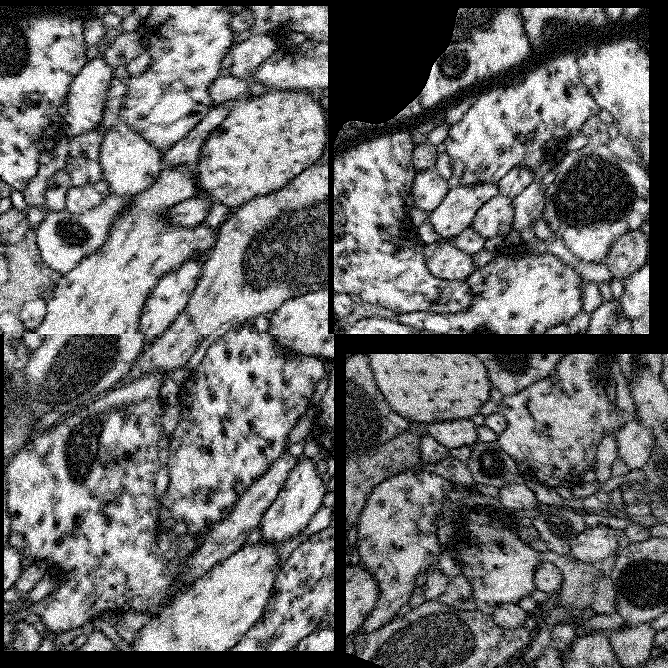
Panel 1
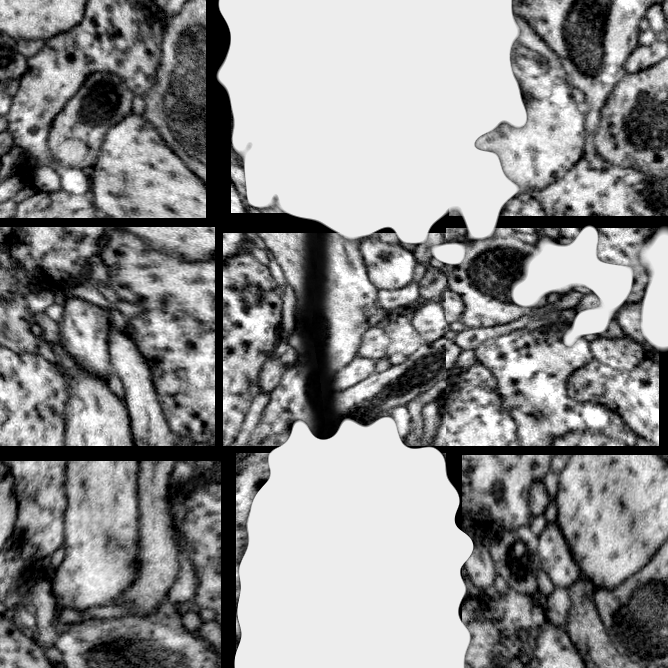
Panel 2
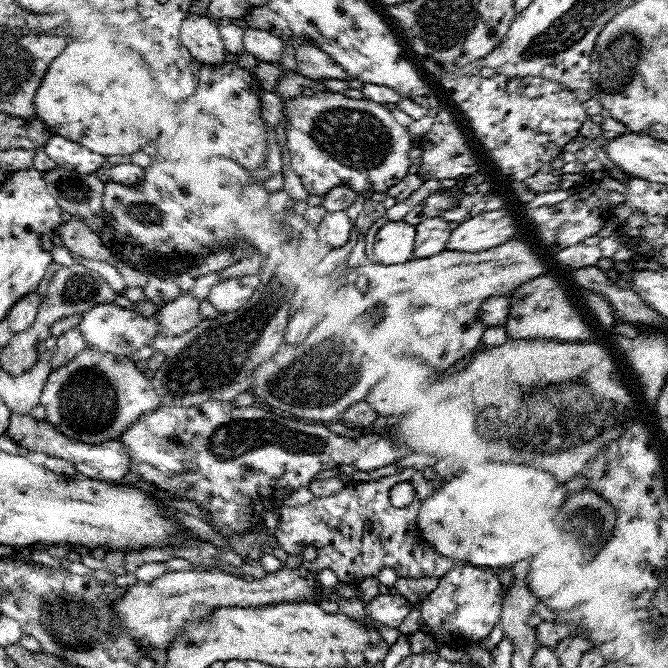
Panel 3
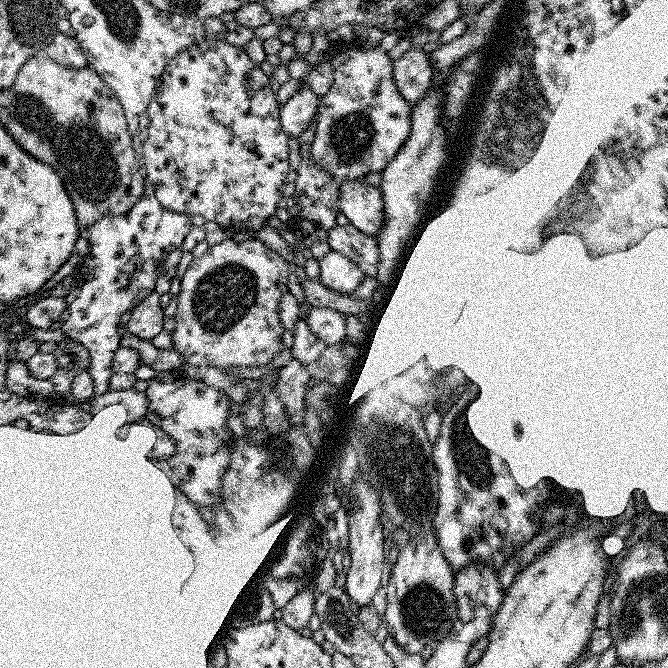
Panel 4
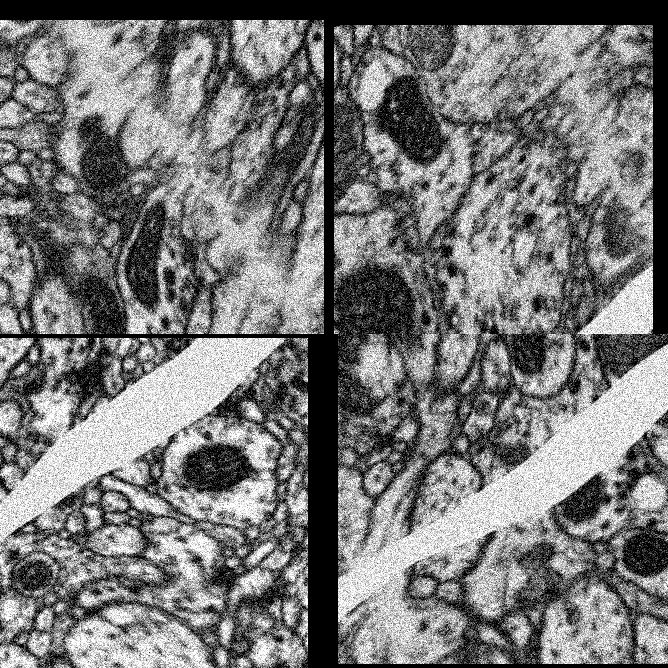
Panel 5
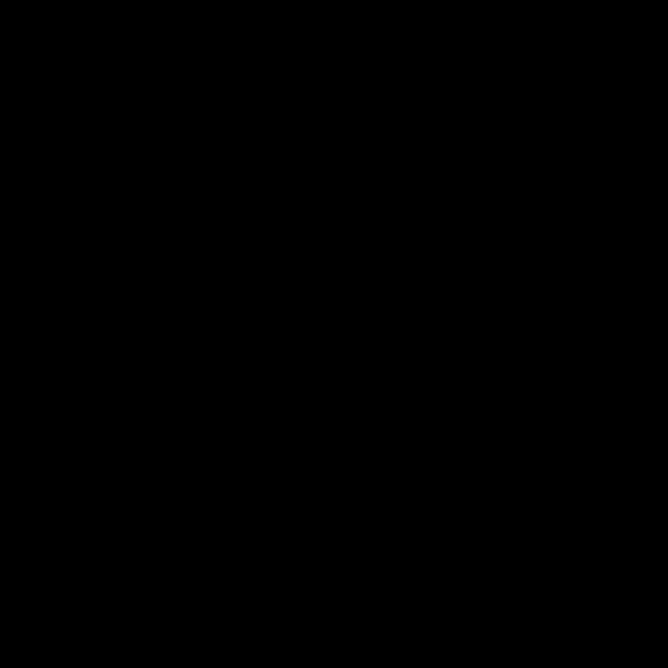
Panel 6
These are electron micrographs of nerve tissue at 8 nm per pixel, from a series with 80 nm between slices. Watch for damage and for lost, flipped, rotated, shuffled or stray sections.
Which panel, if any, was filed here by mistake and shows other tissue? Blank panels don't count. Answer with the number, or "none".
none

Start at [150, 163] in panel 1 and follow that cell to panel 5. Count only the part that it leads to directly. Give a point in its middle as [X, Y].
[43, 60]

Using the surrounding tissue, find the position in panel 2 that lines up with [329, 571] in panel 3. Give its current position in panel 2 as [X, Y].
[158, 383]

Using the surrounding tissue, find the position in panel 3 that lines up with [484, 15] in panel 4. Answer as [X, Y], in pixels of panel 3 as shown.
[642, 306]

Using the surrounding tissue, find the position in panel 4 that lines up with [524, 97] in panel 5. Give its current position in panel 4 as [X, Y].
[213, 5]

